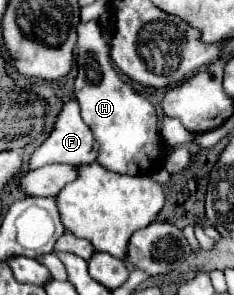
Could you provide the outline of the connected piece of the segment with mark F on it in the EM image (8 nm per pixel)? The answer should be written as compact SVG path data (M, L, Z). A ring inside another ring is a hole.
M74 99L66 101L62 111L56 117L56 123L48 135L48 139L30 155L28 159L28 169L40 169L44 165L52 165L52 163L60 163L60 165L78 165L78 163L92 163L96 161L96 153L98 153L98 145L94 141L92 131L88 129L88 125L82 121L80 117L80 109L78 103Z

